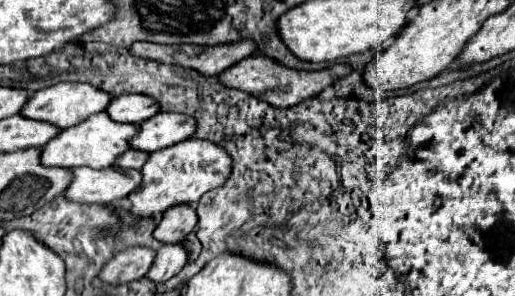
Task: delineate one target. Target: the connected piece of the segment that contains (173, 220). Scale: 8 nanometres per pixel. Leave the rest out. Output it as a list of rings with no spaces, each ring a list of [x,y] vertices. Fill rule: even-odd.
[[[177,205],[163,215],[161,223],[157,225],[153,237],[161,243],[183,243],[189,233],[197,229],[197,213],[189,205]]]

